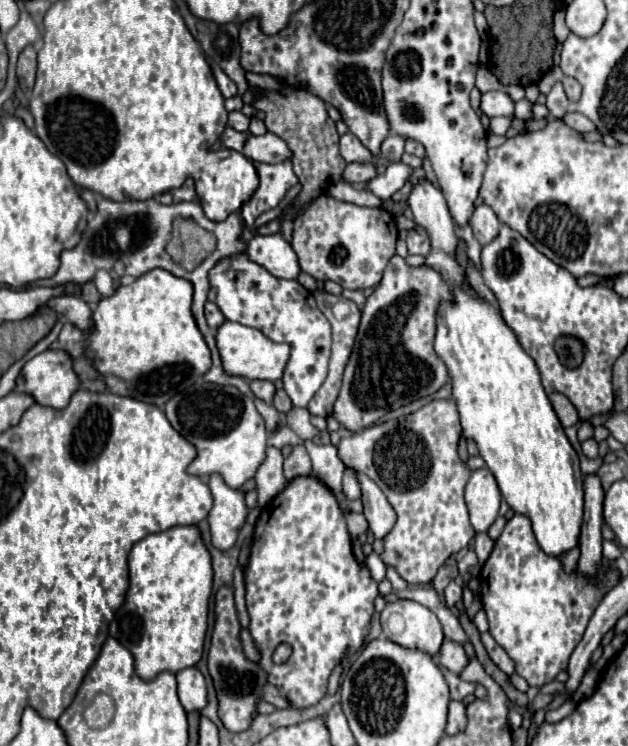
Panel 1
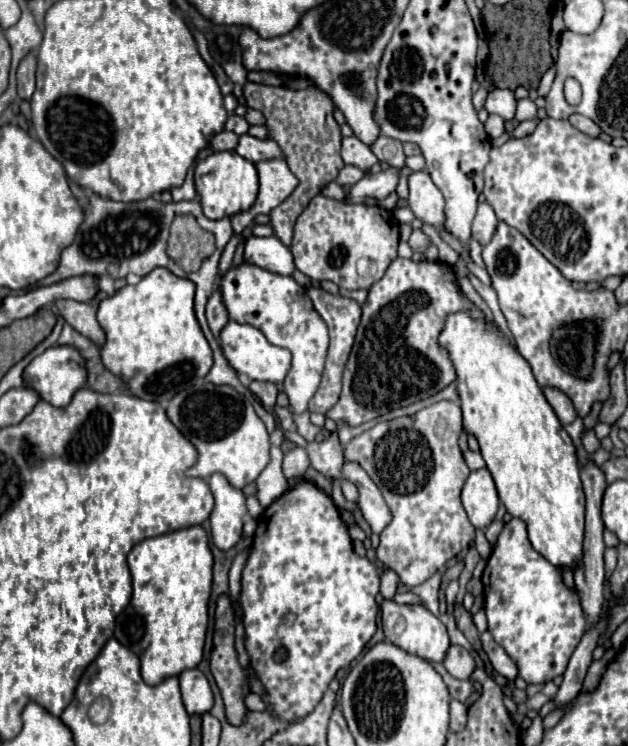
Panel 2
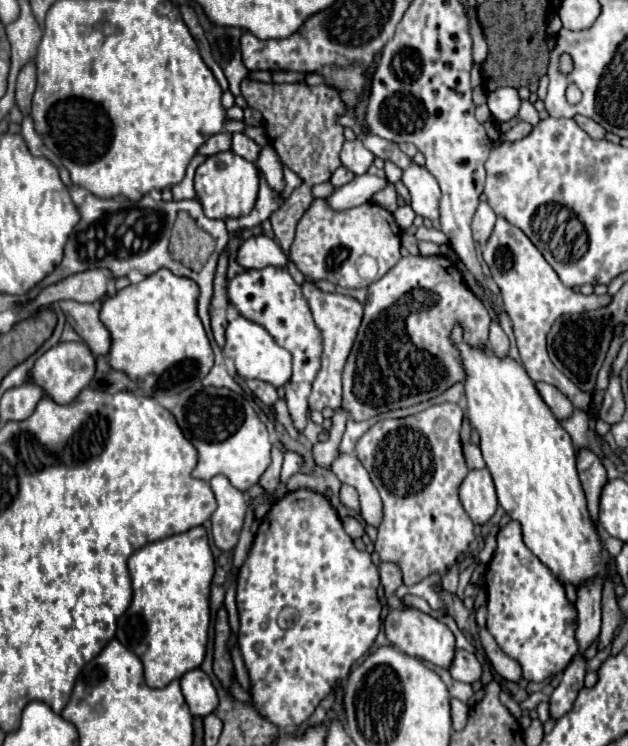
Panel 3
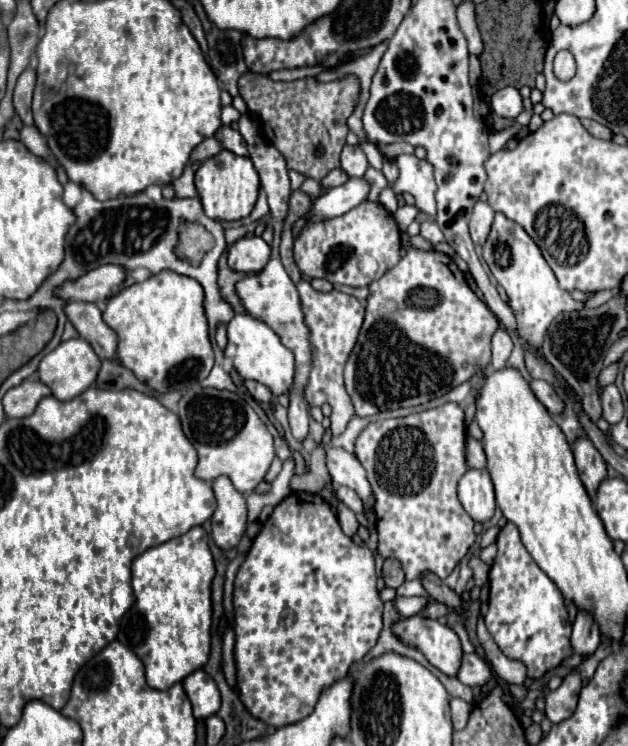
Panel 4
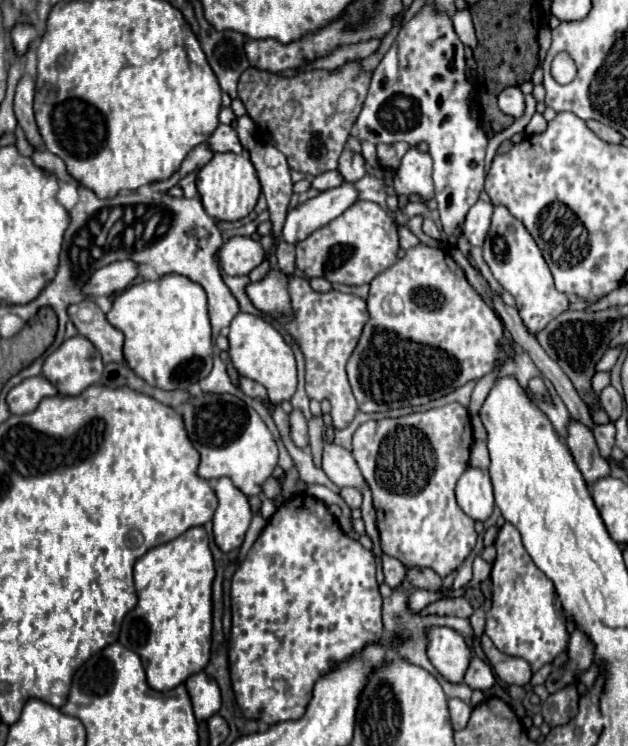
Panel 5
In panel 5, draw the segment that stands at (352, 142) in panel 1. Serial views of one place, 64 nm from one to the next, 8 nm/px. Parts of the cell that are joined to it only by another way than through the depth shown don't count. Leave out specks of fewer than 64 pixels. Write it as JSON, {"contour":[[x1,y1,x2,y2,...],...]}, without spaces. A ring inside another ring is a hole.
{"contour":[[344,148,338,164,338,172,344,176,346,182,358,182,366,174,366,160,362,154,352,152,350,148]]}

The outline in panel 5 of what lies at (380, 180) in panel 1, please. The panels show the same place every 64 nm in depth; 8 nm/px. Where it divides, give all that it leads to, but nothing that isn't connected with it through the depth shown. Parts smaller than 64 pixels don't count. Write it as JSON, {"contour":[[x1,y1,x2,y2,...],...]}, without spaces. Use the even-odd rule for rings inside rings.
{"contour":[[344,182,338,188,330,188,320,192,316,198,292,208,284,222,282,240,290,244,298,244,310,232,326,226,330,220,346,212,358,200,356,184]]}

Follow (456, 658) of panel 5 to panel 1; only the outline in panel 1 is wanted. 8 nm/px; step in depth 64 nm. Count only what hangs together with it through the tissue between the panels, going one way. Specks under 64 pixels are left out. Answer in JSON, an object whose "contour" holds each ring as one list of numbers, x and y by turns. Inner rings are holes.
{"contour":[[396,600,388,602,380,614,382,634,404,646,404,648,418,648,432,656,438,654,444,632,434,612,414,600]]}

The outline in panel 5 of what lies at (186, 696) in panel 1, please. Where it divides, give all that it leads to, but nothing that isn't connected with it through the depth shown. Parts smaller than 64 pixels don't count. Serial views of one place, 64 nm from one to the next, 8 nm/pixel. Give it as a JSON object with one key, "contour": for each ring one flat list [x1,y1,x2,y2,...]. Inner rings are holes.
{"contour":[[198,672,186,680,188,694,192,698,196,720,208,720,220,710,220,690,214,678,206,672]]}

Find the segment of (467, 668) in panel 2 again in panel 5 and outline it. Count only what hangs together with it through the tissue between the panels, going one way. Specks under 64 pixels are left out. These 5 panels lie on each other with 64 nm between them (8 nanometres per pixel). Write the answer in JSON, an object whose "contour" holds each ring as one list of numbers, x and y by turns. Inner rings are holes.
{"contour":[[476,654,470,658,470,666,464,674,464,684,468,684,472,690,488,690,494,684,494,674,492,668,480,660]]}

